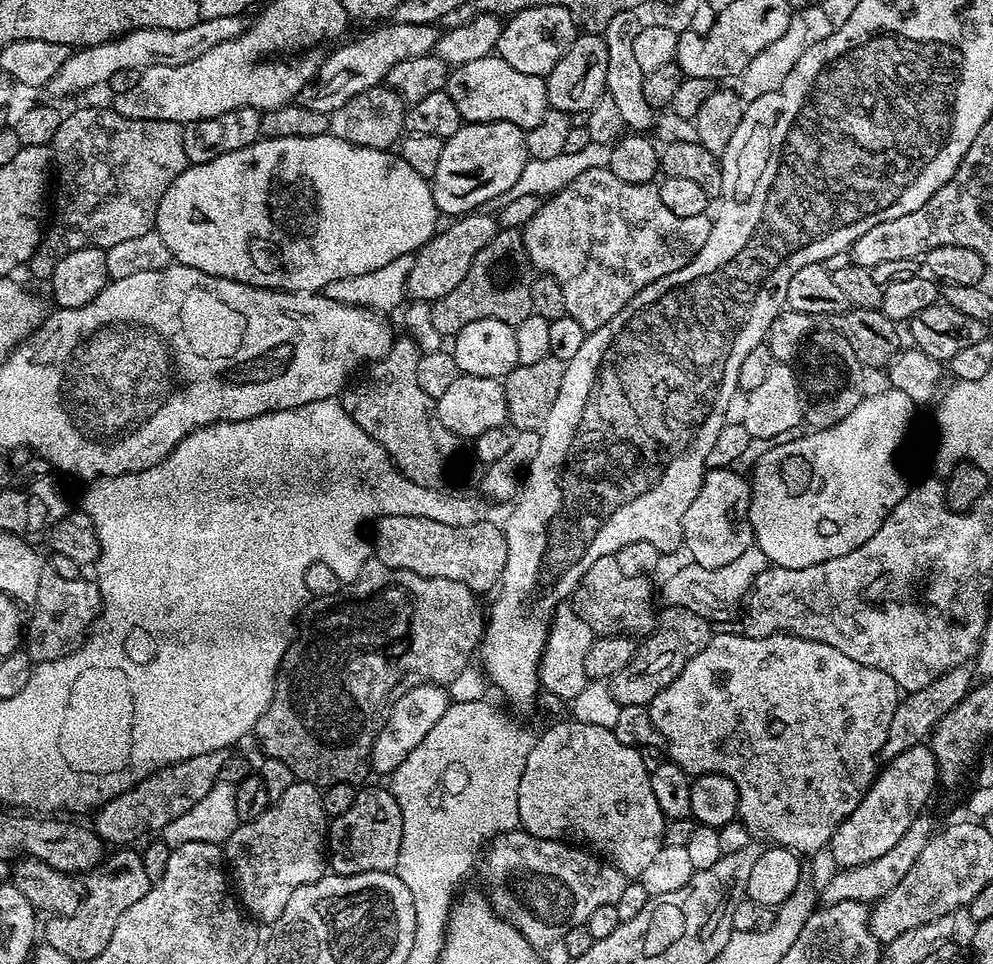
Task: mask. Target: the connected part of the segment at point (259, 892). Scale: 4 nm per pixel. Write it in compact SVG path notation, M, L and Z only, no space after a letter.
M297 782L290 786L290 790L286 790L286 794L271 801L268 809L258 814L258 818L243 821L234 830L234 834L230 834L230 838L223 845L224 859L230 869L230 880L234 885L235 895L244 911L253 920L261 925L265 924L264 926L275 924L278 918L282 918L282 910L286 910L286 902L290 902L290 894L294 894L298 886L318 882L325 876L324 859L329 823L329 817L324 815L321 789L314 784Z

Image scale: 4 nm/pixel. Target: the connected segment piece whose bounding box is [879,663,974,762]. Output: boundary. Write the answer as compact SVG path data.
M965 663L946 670L938 678L934 678L934 682L930 682L928 686L922 686L922 690L907 693L896 703L894 718L890 721L890 730L886 730L886 742L882 742L879 759L887 762L898 754L902 754L902 750L910 750L910 746L925 743L936 728L937 722L946 714L950 714L950 710L954 710L954 706L958 706L958 702L962 702L962 698L966 698L966 694L973 687L974 672Z

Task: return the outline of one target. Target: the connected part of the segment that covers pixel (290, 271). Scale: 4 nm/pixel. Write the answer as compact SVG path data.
M329 134L310 138L301 152L292 153L293 145L287 140L265 140L246 146L242 150L230 150L230 154L222 154L210 162L193 164L162 194L162 202L158 202L156 227L154 231L166 242L166 250L170 250L173 261L185 264L194 270L202 270L211 276L221 276L234 282L249 284L255 288L275 288L282 292L313 292L319 293L327 283L340 278L350 278L352 275L366 274L367 271L379 270L389 265L396 258L403 255L413 255L421 248L430 234L438 228L436 219L438 213L436 203L432 201L432 186L429 177L418 174L395 151L386 148L367 148L358 146L345 140L343 135Z

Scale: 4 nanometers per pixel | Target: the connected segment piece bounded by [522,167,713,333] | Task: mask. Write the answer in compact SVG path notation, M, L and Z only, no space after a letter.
M607 167L590 169L583 171L582 174L578 175L578 178L574 178L560 192L549 195L541 203L538 214L534 214L534 218L530 218L530 222L525 224L522 229L522 252L526 260L528 256L529 262L537 268L535 270L537 273L547 274L557 280L558 285L562 288L567 315L572 316L574 322L578 322L578 326L584 328L585 333L590 333L602 326L606 326L606 322L610 322L610 318L614 318L614 314L618 314L618 310L625 308L637 294L642 290L646 290L646 286L658 282L658 278L666 278L666 274L674 274L674 270L682 270L682 266L689 264L700 253L702 246L706 246L706 238L710 238L712 221L713 217L708 214L695 216L694 218L678 218L678 214L672 213L662 203L659 187L652 184L622 182L618 178L618 174L614 174Z

